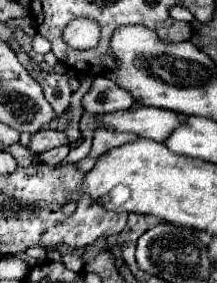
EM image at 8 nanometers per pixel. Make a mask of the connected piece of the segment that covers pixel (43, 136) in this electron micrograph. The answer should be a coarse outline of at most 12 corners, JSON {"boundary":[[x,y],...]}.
{"boundary":[[40,130],[30,136],[28,150],[42,154],[68,144],[64,132]]}

